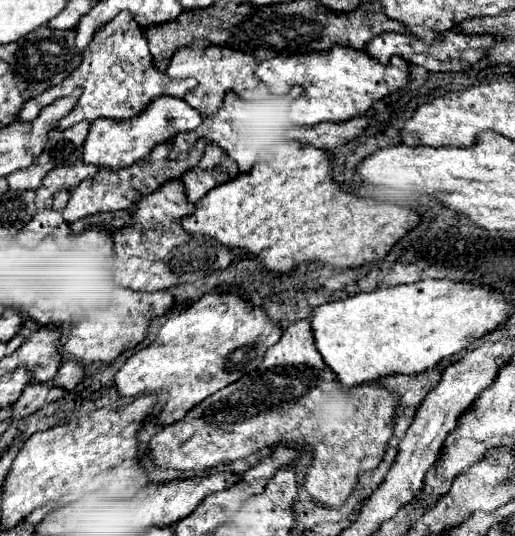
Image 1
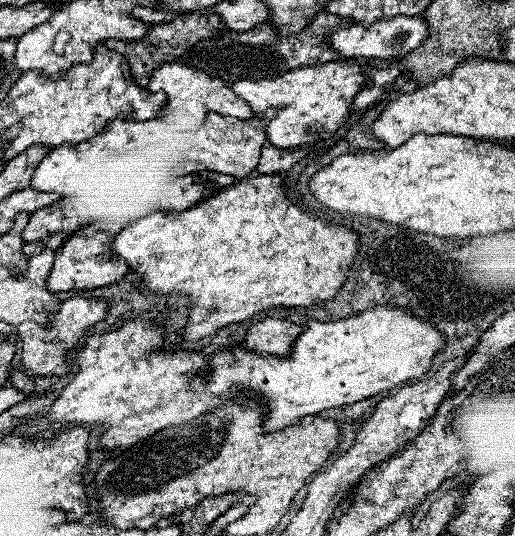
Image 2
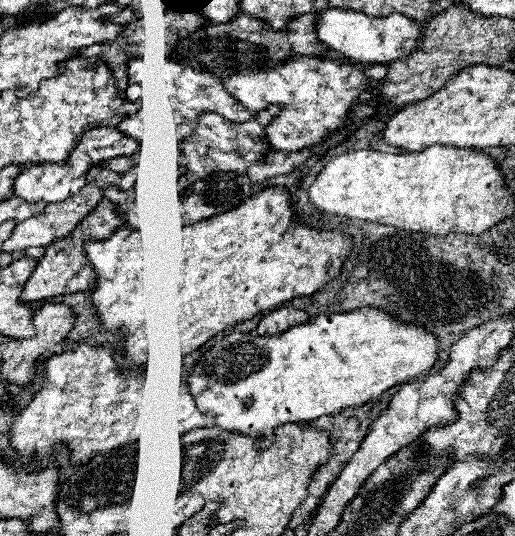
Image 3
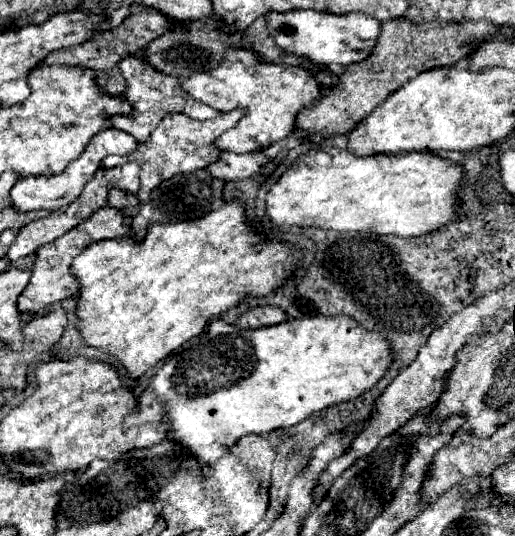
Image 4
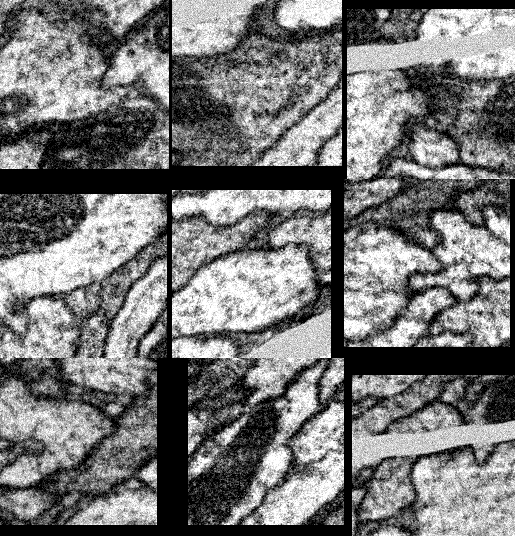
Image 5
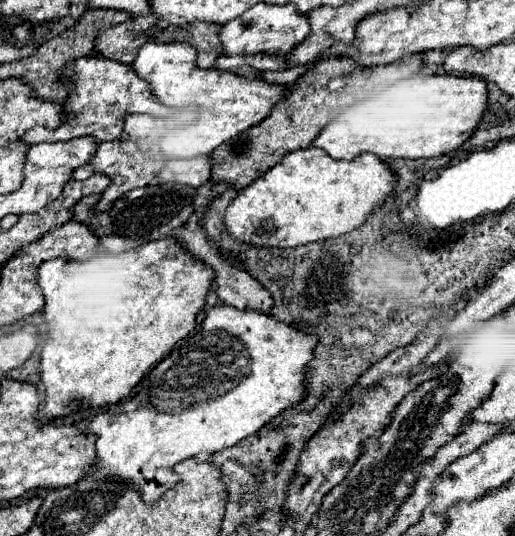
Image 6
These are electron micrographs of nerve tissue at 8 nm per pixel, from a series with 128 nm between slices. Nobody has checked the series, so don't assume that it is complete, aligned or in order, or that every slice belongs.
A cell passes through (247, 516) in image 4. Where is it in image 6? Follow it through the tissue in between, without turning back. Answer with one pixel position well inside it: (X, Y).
(105, 525)

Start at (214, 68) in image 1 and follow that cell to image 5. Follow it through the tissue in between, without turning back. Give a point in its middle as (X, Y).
(466, 253)

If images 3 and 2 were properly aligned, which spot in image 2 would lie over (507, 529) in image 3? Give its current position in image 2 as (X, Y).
(479, 531)

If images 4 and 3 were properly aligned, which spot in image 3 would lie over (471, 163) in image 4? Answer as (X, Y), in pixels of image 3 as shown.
(480, 163)

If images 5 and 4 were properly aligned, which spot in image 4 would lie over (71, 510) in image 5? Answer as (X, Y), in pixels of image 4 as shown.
(262, 177)

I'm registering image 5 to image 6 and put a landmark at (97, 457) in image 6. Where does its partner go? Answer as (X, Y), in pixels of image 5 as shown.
(96, 100)

